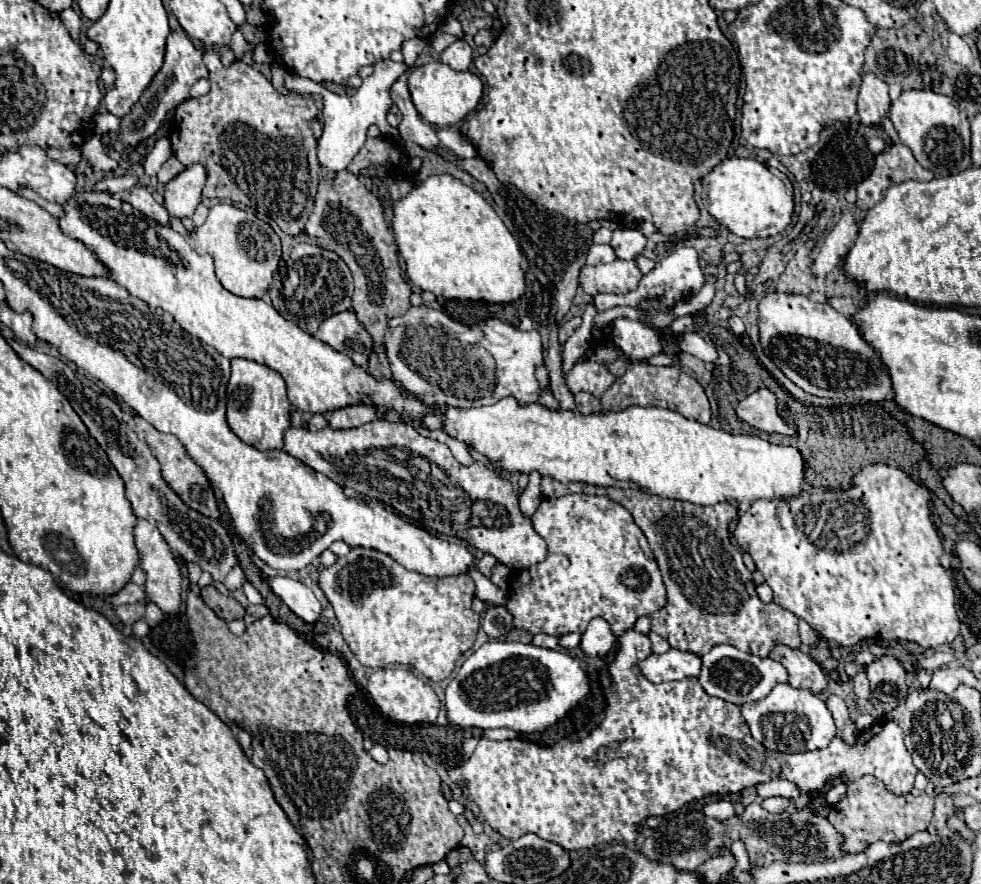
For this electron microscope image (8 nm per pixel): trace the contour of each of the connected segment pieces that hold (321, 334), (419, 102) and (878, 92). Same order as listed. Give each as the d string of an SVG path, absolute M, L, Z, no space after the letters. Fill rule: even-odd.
M352 310L338 312L326 318L326 322L322 322L322 326L314 336L320 342L328 344L330 348L350 356L356 366L368 368L368 358L372 354L372 340Z
M438 60L428 62L424 66L416 66L408 78L408 90L418 114L428 124L434 124L438 128L458 124L468 112L478 106L478 100L482 98L482 82L476 74L456 72Z
M874 72L862 74L860 96L858 96L858 116L866 126L878 126L890 108L888 84L880 80Z

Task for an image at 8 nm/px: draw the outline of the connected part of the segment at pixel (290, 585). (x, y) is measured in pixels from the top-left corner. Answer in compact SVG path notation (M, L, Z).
M276 576L276 578L272 578L270 588L304 622L312 624L312 622L316 622L320 618L320 610L322 610L320 602L312 594L312 590L306 588L302 582L292 580L292 578Z

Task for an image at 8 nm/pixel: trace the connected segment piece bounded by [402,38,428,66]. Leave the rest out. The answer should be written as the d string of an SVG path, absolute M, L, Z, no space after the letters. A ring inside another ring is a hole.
M412 38L412 40L408 40L408 42L402 46L404 62L406 62L408 66L414 66L414 62L416 62L418 54L422 52L422 48L424 48L426 44L428 44L428 42L426 42L426 40L422 40L422 38Z

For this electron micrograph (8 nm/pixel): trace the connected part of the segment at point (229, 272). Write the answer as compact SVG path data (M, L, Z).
M226 202L212 206L206 222L196 228L194 248L198 254L210 254L214 258L220 284L242 298L262 298L266 294L282 254L278 234L264 220Z

